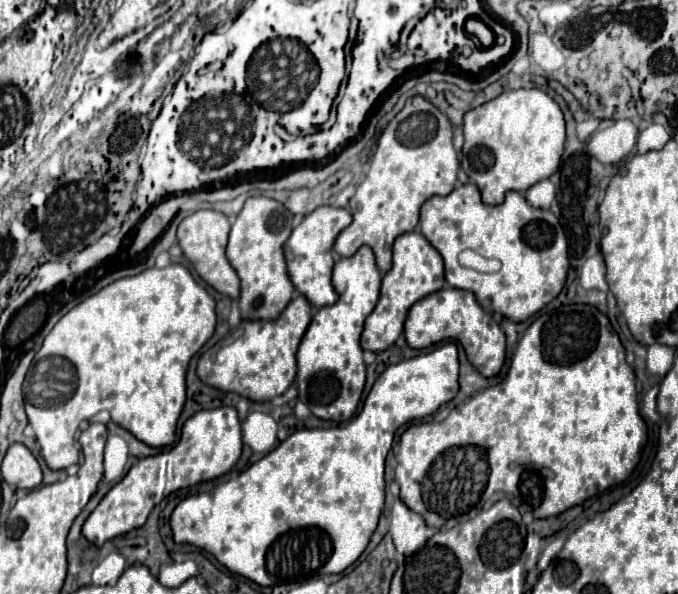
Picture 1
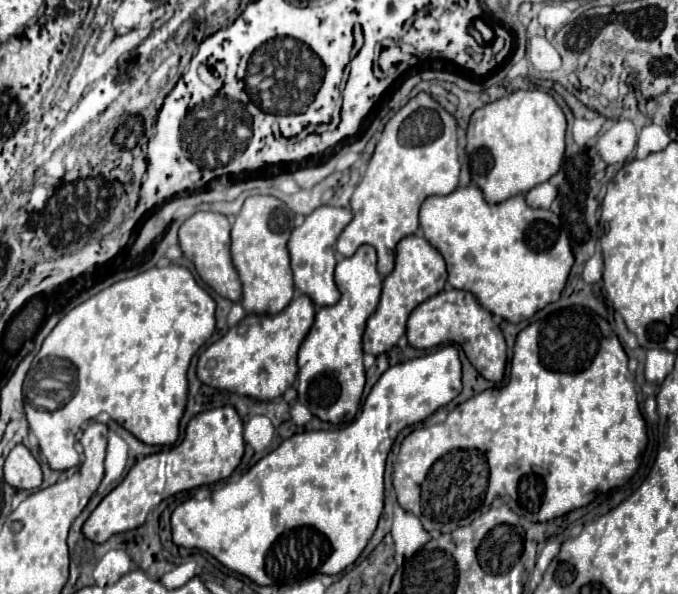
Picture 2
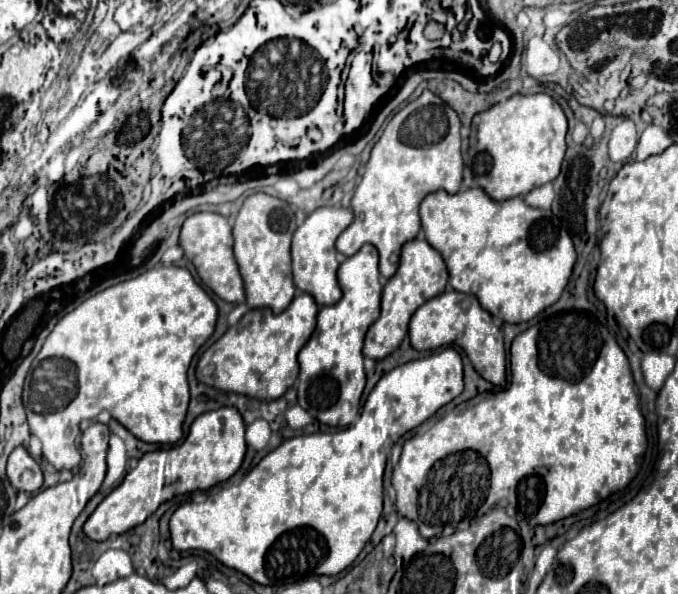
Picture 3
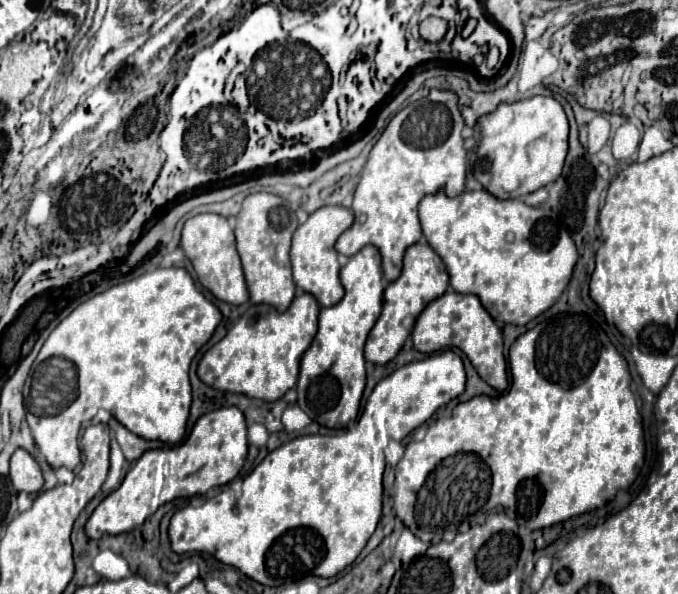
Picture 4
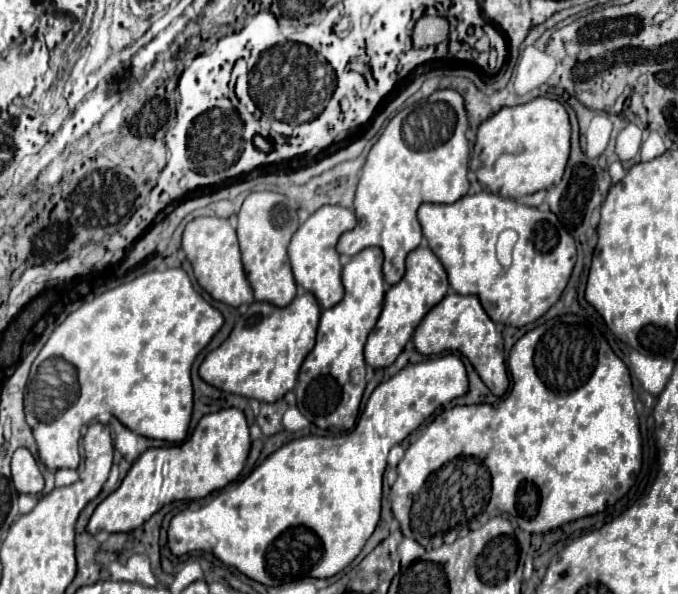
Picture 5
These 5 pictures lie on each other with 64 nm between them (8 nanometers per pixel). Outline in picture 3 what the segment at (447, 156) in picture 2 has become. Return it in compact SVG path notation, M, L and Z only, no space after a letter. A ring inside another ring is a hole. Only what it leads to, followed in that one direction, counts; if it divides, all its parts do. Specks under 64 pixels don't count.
M424 90L420 98L406 104L388 122L380 140L372 148L372 156L364 166L362 182L354 192L352 198L354 222L336 240L336 250L342 252L344 256L356 254L356 246L362 246L366 242L376 246L380 254L380 274L384 278L394 276L398 268L402 244L416 238L420 232L420 218L418 218L420 202L428 194L438 190L446 190L448 194L456 194L460 190L462 168L464 168L462 152L460 152L460 118L456 116L456 112L452 112L452 108L440 106L448 118L448 132L440 142L432 144L432 148L416 148L406 140L408 134L404 130L406 118L422 106L438 106L438 104L444 102L436 94Z

